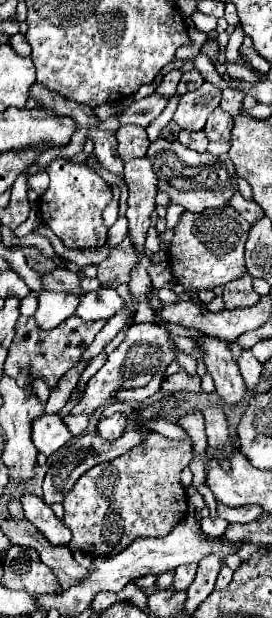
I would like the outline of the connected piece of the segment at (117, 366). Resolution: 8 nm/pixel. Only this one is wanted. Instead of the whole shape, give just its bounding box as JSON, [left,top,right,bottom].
[73,322,177,414]

